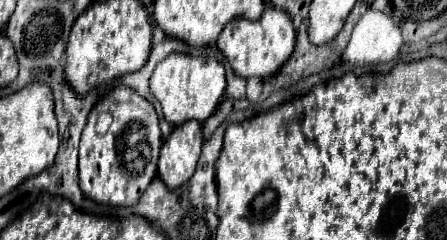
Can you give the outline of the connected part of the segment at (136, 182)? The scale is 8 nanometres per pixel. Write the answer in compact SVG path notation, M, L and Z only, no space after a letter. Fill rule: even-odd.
M116 86L104 96L90 112L86 128L80 140L80 188L86 198L108 206L134 206L156 178L158 152L162 148L162 136L154 106L140 94L126 86ZM100 112L112 114L112 124L106 134L96 134L94 126Z

